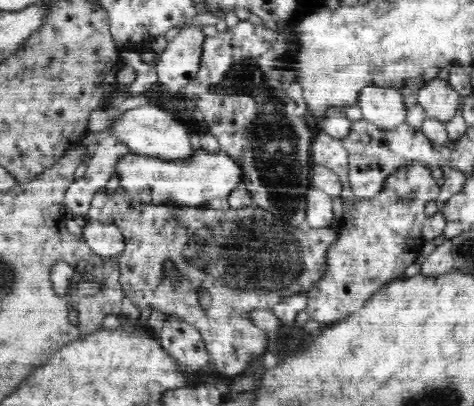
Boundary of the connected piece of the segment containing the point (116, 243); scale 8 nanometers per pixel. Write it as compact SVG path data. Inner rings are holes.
M86 219L82 234L90 248L101 257L116 258L124 250L125 242L117 226Z

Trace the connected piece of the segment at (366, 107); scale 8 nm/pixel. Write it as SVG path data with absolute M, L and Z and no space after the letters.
M366 86L360 92L358 105L363 119L380 130L392 130L407 120L403 94L396 89Z

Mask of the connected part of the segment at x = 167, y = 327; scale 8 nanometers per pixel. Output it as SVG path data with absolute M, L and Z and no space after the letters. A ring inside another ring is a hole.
M170 315L159 333L159 339L163 348L166 348L179 364L187 365L187 368L194 369L195 372L209 369L207 347L195 326Z

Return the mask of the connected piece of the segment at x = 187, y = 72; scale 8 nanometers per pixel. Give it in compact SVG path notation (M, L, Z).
M185 26L167 41L167 46L157 60L155 68L158 73L158 82L162 83L163 89L170 93L182 92L186 84L194 81L198 73L200 56L202 56L202 44L207 36L202 33L202 26Z

